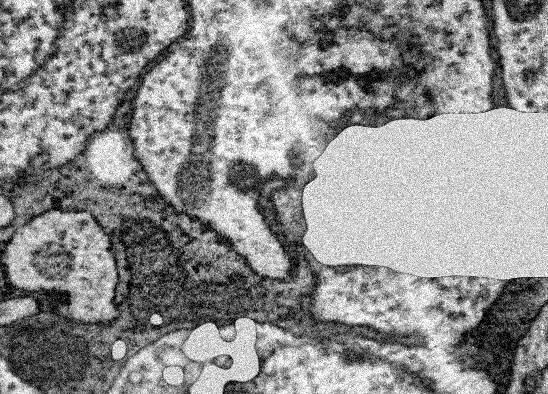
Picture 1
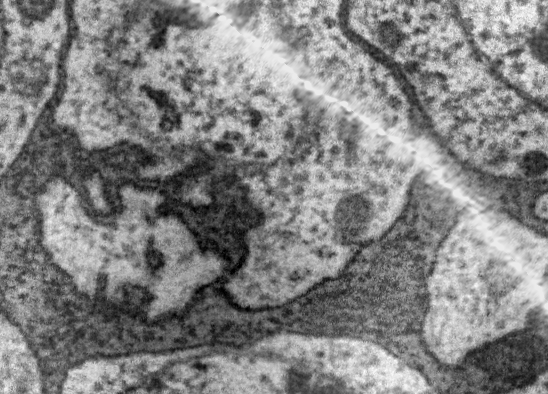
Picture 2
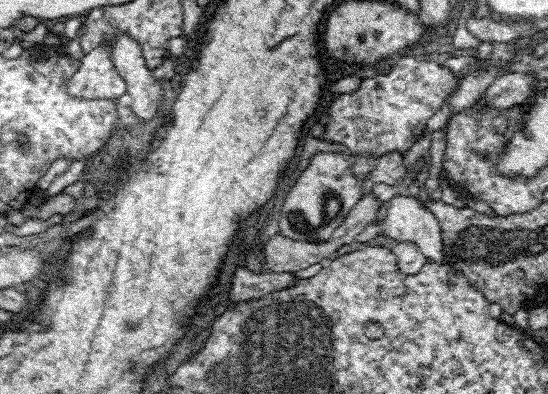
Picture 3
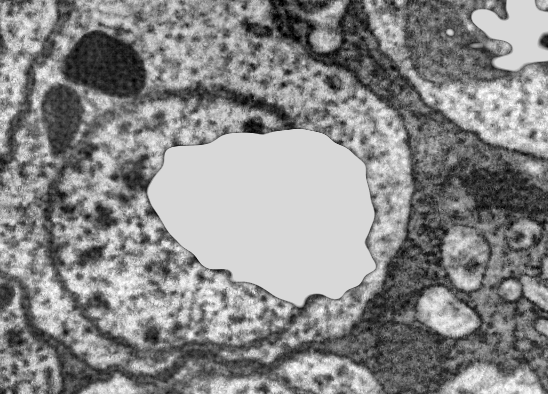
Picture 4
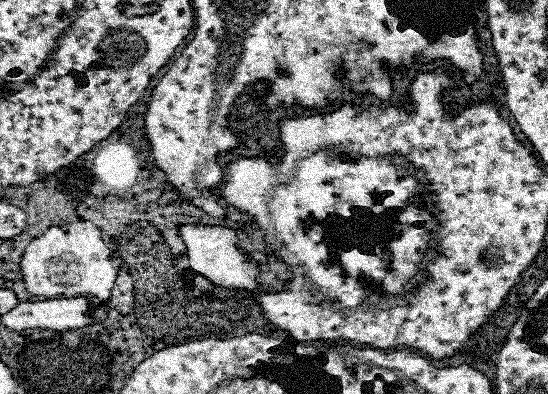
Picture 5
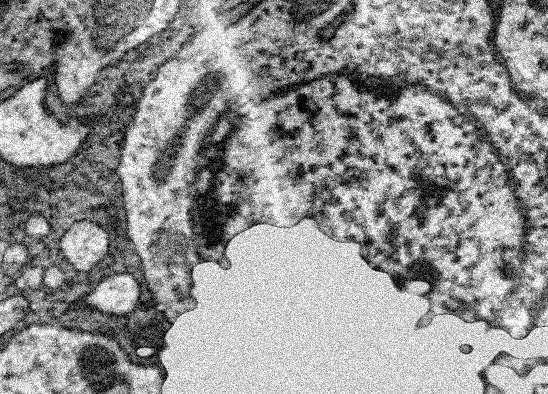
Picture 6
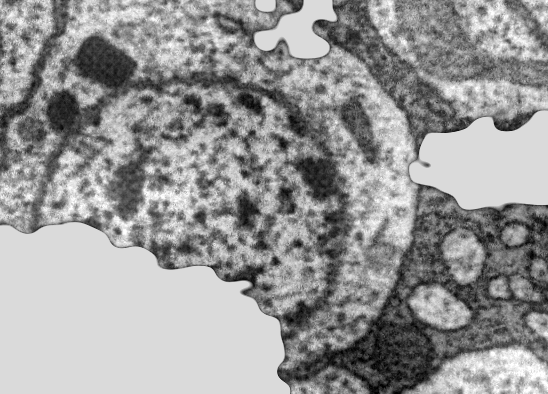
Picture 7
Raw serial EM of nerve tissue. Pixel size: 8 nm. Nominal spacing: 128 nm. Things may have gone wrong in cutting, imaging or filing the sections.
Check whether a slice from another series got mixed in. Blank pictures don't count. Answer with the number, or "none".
3

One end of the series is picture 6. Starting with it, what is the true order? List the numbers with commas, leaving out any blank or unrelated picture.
6, 7, 4, 5, 1, 2

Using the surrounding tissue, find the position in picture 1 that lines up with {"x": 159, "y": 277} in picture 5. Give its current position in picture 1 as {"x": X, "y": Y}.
{"x": 154, "y": 270}

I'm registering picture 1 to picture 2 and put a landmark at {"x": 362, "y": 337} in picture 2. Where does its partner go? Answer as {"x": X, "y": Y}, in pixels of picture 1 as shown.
{"x": 187, "y": 323}

